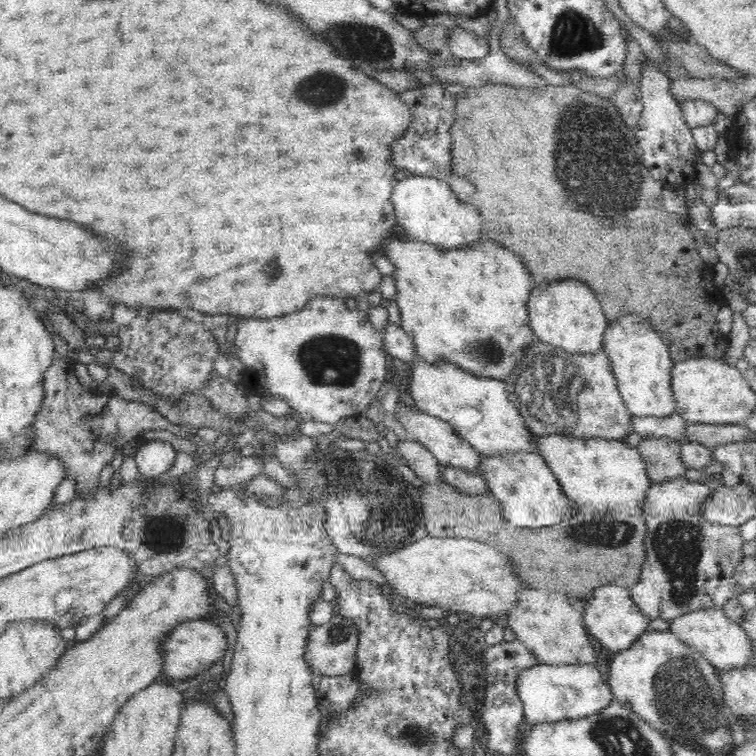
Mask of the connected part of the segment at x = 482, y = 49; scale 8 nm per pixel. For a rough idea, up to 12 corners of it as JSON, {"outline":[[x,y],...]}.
{"outline":[[459,25],[447,53],[460,59],[488,56],[492,41]]}

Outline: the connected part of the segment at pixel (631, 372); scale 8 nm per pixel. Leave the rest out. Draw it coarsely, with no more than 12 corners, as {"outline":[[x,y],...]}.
{"outline":[[610,322],[604,352],[633,416],[677,412],[676,362],[650,323]]}

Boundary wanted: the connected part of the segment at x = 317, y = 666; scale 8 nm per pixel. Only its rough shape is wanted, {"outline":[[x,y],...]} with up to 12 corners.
{"outline":[[334,616],[313,628],[313,672],[348,675],[358,666],[360,625]]}

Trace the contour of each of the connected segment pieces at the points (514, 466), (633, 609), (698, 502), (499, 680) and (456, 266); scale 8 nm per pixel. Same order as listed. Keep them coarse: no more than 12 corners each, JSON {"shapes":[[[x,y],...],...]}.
{"shapes":[[[540,454],[483,456],[482,477],[520,528],[572,518]],[[596,588],[588,632],[610,652],[632,647],[650,618],[630,589]],[[718,483],[650,486],[646,513],[702,515]],[[521,640],[479,650],[477,719],[496,754],[522,751],[531,724],[518,695],[538,657]],[[390,240],[430,364],[501,381],[537,340],[528,265],[492,240]]]}

